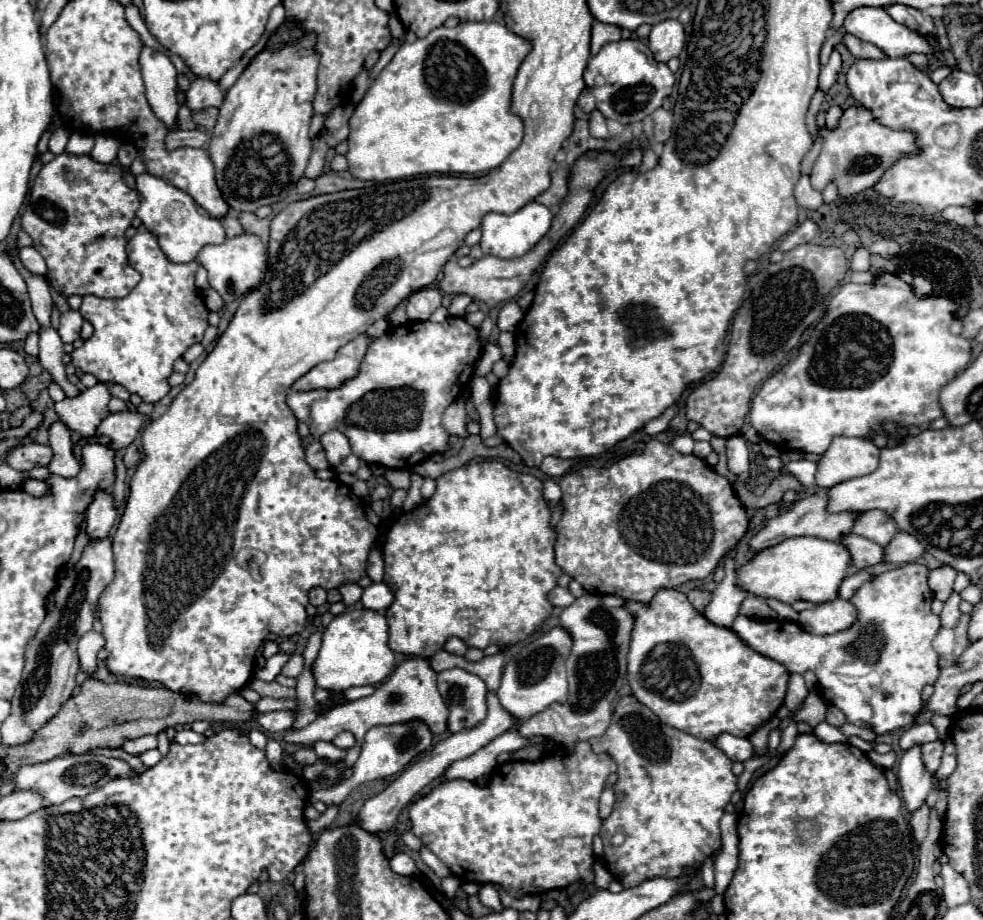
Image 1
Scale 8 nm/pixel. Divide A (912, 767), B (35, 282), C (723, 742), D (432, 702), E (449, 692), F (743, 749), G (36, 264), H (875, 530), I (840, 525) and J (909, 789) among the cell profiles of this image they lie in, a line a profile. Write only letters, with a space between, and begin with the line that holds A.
A J
B
C F
D
E
G
H
I

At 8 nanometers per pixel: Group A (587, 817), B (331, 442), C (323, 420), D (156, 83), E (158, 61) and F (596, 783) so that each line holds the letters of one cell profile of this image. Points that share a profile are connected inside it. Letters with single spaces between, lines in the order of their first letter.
A F
B
C
D E

